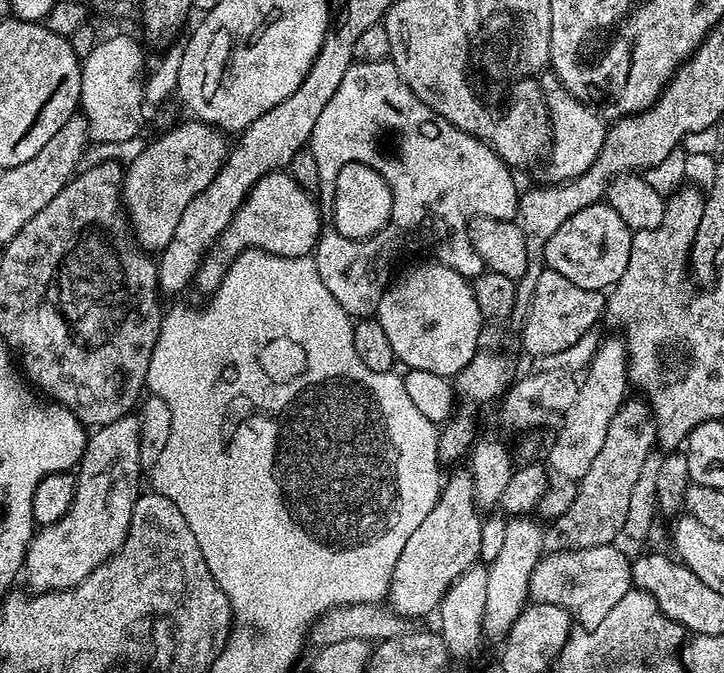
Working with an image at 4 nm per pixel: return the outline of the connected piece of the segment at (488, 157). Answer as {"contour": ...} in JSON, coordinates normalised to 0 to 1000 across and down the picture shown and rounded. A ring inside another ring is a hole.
{"contour":[[[535,88],[528,91],[500,91],[488,92],[483,104],[478,104],[478,110],[472,114],[471,125],[467,126],[467,134],[461,134],[456,152],[450,152],[450,159],[445,162],[445,171],[441,172],[439,181],[434,181],[434,193],[428,218],[434,229],[436,241],[448,238],[450,241],[475,241],[475,238],[508,238],[508,244],[519,244],[519,250],[525,250],[525,257],[530,256],[530,262],[536,262],[536,278],[540,287],[544,288],[541,316],[539,318],[532,336],[525,343],[515,343],[512,349],[507,349],[503,355],[492,355],[489,352],[475,352],[472,348],[465,348],[464,354],[441,354],[434,370],[434,385],[439,395],[439,409],[445,413],[445,421],[450,425],[450,431],[456,431],[456,437],[461,437],[461,449],[467,449],[467,455],[472,455],[472,461],[478,461],[481,468],[488,473],[514,473],[518,471],[522,461],[522,449],[528,449],[528,437],[535,431],[539,418],[544,410],[544,394],[547,385],[557,374],[569,374],[573,368],[586,367],[597,371],[595,380],[604,391],[622,395],[622,401],[634,404],[642,413],[656,413],[664,410],[671,403],[669,391],[663,379],[655,371],[655,366],[646,352],[646,331],[657,321],[675,321],[677,324],[688,324],[689,327],[711,327],[713,308],[718,305],[718,285],[713,279],[713,267],[709,251],[693,241],[693,235],[688,235],[688,229],[680,221],[675,214],[666,211],[660,205],[655,205],[649,199],[644,199],[638,193],[633,193],[633,187],[627,187],[622,181],[616,181],[616,175],[610,175],[599,163],[594,163],[594,158],[588,158],[588,152],[583,152],[569,138],[566,128],[561,128],[561,122],[555,122],[555,116],[550,110],[550,104]],[[445,386],[448,395],[459,395],[461,398],[481,398],[481,395],[514,395],[522,392],[525,386],[530,386],[530,404],[445,404]]]}

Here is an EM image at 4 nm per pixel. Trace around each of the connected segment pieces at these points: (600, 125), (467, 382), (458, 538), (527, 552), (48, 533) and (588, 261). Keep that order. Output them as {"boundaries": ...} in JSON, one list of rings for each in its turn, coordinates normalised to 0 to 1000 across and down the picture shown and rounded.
{"boundaries":[[[[762,105],[744,108],[743,123],[751,135],[751,150],[761,180],[760,218],[754,227],[757,245],[751,250],[750,266],[758,273],[773,273],[778,267],[791,267],[815,253],[820,235],[826,235],[826,223],[831,223],[837,184],[820,160],[787,141]]],[[[659,522],[655,532],[649,532],[649,538],[644,538],[644,544],[627,562],[628,593],[633,596],[633,605],[606,637],[604,651],[604,675],[602,679],[609,691],[630,689],[635,682],[645,679],[652,670],[652,661],[660,652],[657,643],[657,611],[667,600],[689,596],[696,584],[702,581],[702,572],[710,563],[707,554],[707,541],[695,529],[695,522]]],[[[651,700],[630,701],[620,713],[617,709],[599,758],[594,758],[577,788],[566,793],[561,811],[555,811],[555,823],[550,823],[550,835],[544,835],[533,887],[536,902],[559,918],[591,915],[595,909],[598,914],[616,877],[663,832],[666,785],[666,761],[655,746]]],[[[733,765],[711,767],[700,774],[698,782],[698,804],[693,817],[673,840],[671,853],[671,906],[666,939],[670,947],[695,948],[704,936],[715,912],[731,896],[729,871],[732,853],[739,847],[740,837],[749,829],[751,813],[751,785],[744,771]]],[[[178,615],[131,637],[116,663],[116,679],[110,684],[105,710],[105,738],[86,770],[73,779],[51,783],[33,825],[32,854],[39,854],[40,875],[50,880],[90,880],[93,874],[106,874],[141,835],[146,835],[166,819],[169,805],[180,788],[180,770],[185,764],[188,743],[196,734],[193,725],[193,621]]],[[[838,300],[820,306],[809,306],[798,312],[754,360],[751,391],[756,398],[776,407],[776,413],[787,413],[793,425],[804,425],[804,431],[834,434],[859,413],[859,401],[865,401],[865,389],[870,386],[870,360],[873,340],[854,324],[852,315]]]]}

